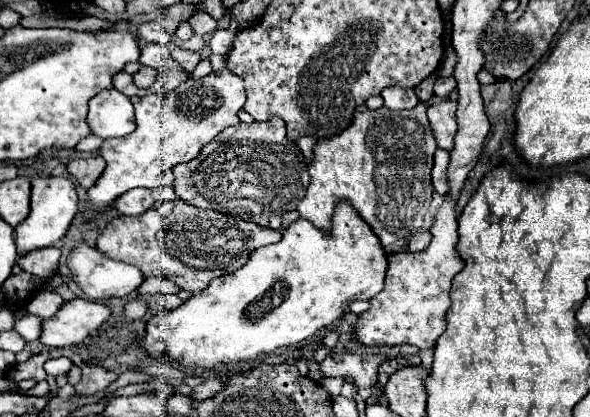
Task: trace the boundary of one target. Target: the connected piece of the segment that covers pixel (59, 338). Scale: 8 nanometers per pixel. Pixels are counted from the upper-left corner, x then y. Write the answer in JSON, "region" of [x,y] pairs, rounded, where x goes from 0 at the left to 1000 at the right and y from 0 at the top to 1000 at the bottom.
{"region":[[[125,715],[85,763],[71,767],[68,820],[85,835],[108,835],[139,820],[149,796],[166,791],[190,743],[173,724],[153,724],[142,715]]]}

